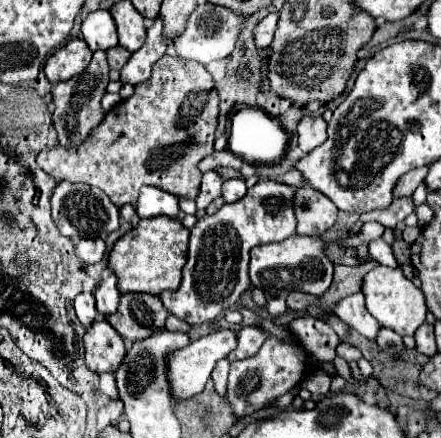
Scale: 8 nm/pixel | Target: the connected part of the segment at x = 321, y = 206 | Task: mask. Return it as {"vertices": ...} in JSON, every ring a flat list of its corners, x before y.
{"vertices":[[304,185,294,193,294,213,298,221,298,235,320,235,336,223,338,209,328,197,310,185]]}

